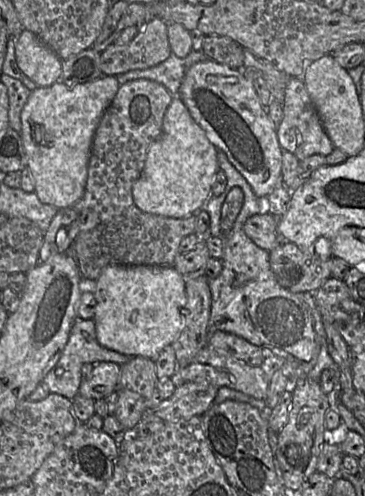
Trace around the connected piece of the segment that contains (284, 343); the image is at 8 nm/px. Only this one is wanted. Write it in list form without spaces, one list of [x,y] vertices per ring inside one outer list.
[[[218,151],[217,160],[218,160],[220,170],[222,170],[227,177],[227,185],[226,185],[224,192],[220,196],[210,197],[209,199],[206,200],[206,202],[204,203],[204,205],[202,207],[202,210],[205,210],[206,212],[208,212],[208,214],[210,216],[210,233],[211,233],[212,237],[223,237],[222,231],[221,231],[221,223],[220,223],[221,222],[221,209],[222,209],[222,205],[223,205],[228,193],[231,191],[231,189],[233,187],[239,187],[242,189],[242,191],[244,193],[244,202],[243,202],[241,211],[235,220],[232,230],[230,231],[230,233],[227,236],[224,236],[224,253],[223,253],[223,257],[221,258],[221,262],[223,265],[222,272],[217,278],[209,280],[209,287],[210,287],[210,291],[211,291],[209,334],[210,334],[210,332],[215,332],[217,330],[221,330],[224,332],[228,332],[228,333],[240,336],[240,337],[244,338],[245,340],[247,340],[248,342],[260,347],[262,349],[262,351],[264,351],[264,358],[265,358],[265,351],[271,352],[274,355],[274,357],[280,361],[280,369],[290,379],[290,385],[292,385],[294,382],[297,382],[298,380],[302,380],[302,379],[310,379],[310,380],[319,382],[321,374],[325,369],[331,368],[331,369],[337,370],[338,366],[335,364],[335,362],[333,361],[333,359],[331,358],[331,356],[328,352],[326,333],[325,333],[325,329],[324,329],[324,325],[323,325],[323,320],[322,320],[322,316],[316,306],[314,293],[312,293],[312,292],[294,293],[294,292],[291,292],[291,291],[287,290],[286,288],[282,287],[278,283],[277,278],[276,278],[274,272],[272,271],[272,268],[270,265],[269,252],[260,248],[259,246],[257,246],[246,235],[245,230],[244,230],[244,225],[245,225],[247,219],[253,215],[259,214],[260,198],[255,195],[251,185],[247,182],[247,180],[243,177],[243,175],[233,166],[233,164],[228,160],[225,153],[223,153],[222,151]]]

